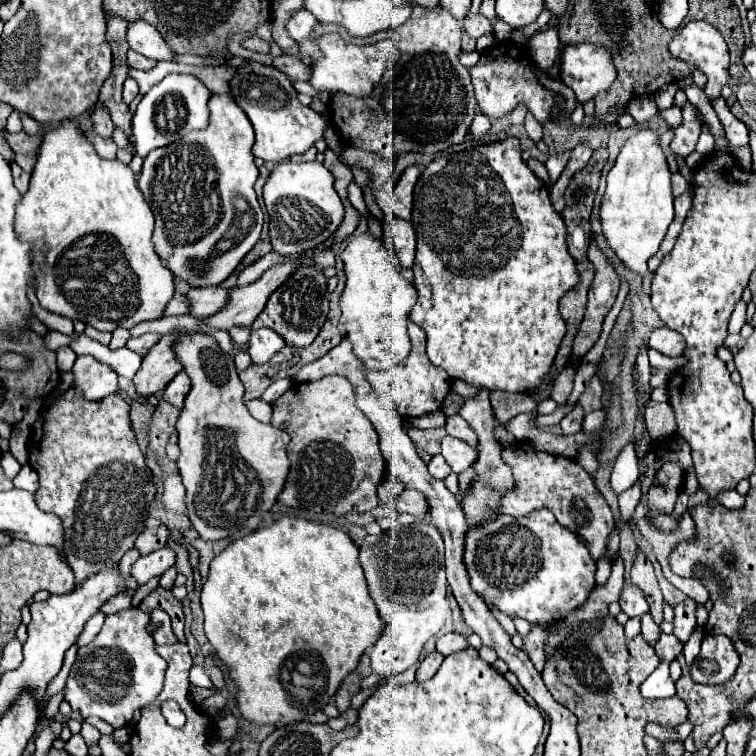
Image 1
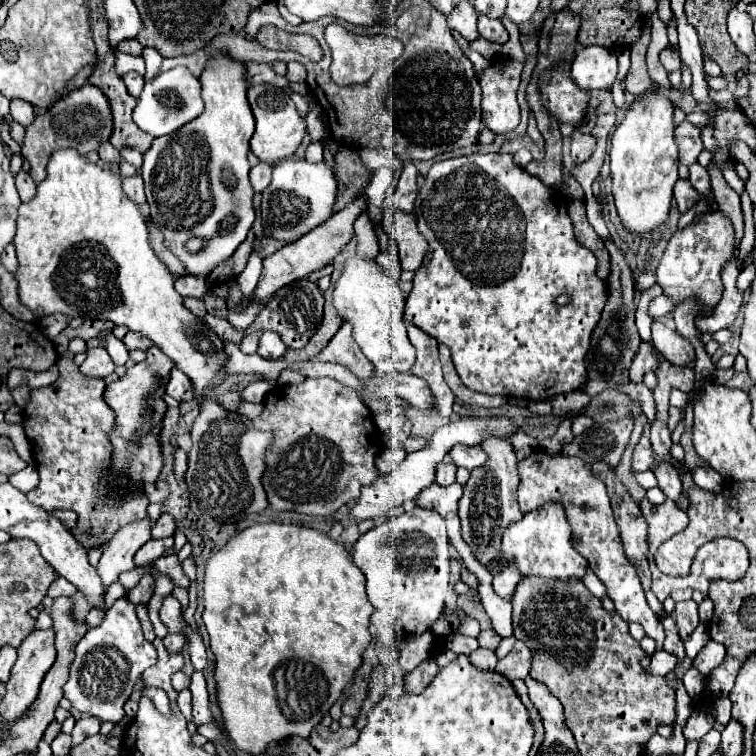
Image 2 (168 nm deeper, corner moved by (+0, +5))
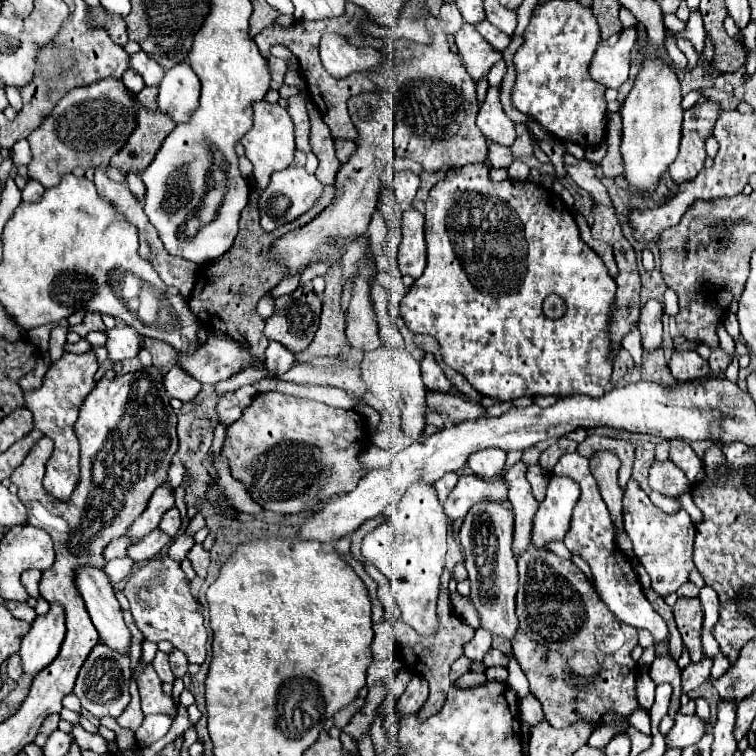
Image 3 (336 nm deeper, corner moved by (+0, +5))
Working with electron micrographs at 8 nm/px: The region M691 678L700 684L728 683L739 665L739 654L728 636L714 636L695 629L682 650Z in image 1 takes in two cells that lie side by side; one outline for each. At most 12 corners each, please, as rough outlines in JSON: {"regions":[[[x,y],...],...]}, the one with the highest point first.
{"regions":[[[695,629],[684,643],[683,654],[690,669],[700,651],[705,630]],[[705,633],[690,675],[726,684],[739,654],[728,636]]]}

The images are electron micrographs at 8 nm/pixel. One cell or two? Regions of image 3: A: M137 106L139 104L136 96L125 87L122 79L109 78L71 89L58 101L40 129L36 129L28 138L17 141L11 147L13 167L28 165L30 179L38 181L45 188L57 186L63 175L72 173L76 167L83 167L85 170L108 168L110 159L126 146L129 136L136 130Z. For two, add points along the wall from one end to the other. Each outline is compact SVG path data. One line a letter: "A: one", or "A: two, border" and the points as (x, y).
A: two, border (28, 138), (27, 141), (31, 154), (28, 164)

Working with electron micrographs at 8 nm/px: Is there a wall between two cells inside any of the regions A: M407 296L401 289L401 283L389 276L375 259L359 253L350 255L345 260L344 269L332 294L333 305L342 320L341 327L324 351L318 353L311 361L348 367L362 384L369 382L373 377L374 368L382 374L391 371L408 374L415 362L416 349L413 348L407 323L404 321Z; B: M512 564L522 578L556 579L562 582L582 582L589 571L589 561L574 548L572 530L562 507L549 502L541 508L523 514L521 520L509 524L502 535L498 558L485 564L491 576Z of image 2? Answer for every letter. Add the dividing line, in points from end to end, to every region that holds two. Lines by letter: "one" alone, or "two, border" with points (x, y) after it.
A: two, border (342, 322), (346, 321), (352, 327), (351, 335), (353, 341), (374, 367)
B: one

